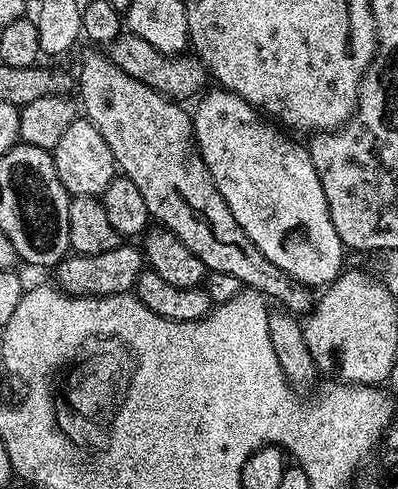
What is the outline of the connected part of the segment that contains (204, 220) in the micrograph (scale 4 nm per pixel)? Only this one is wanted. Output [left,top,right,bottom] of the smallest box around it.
[79,50,315,318]

